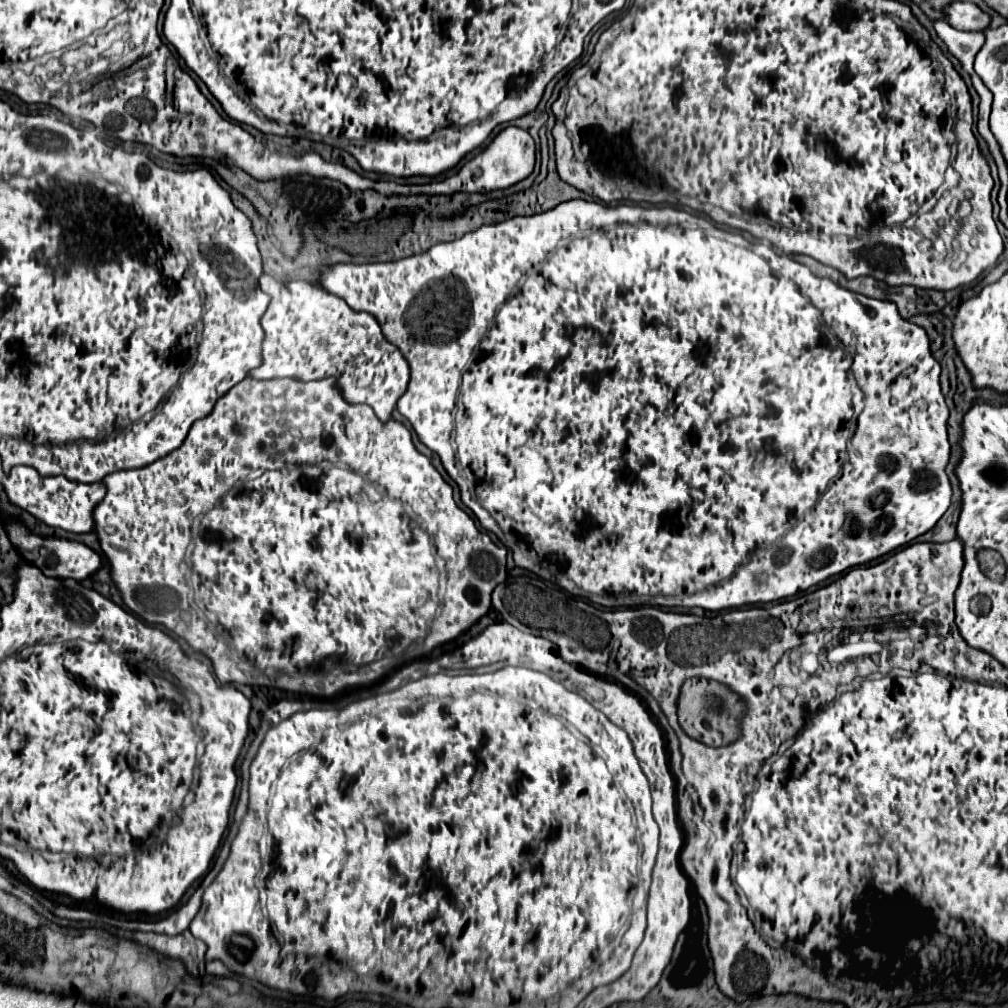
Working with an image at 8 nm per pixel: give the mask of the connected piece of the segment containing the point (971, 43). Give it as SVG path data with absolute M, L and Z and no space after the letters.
M941 20L935 22L935 30L957 60L967 60L969 56L973 58L975 52L979 52L981 46L985 44L983 32L959 32Z

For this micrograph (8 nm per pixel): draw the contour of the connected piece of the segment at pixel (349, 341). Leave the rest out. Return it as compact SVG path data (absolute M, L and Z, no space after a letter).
M263 274L261 278L261 288L267 290L271 296L269 308L261 318L261 326L265 330L265 340L263 340L263 364L249 374L257 380L265 378L299 378L299 380L321 380L335 376L337 384L343 390L343 396L351 404L369 404L379 420L389 420L391 412L403 394L407 390L409 382L409 366L403 354L399 350L383 340L381 328L375 322L375 318L367 312L355 312L343 302L341 298L305 282L301 284L301 292L285 290L287 284Z

